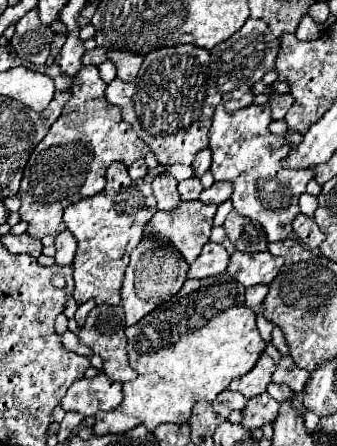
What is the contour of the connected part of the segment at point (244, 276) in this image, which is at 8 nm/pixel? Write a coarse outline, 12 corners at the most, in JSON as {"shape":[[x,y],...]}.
{"shape":[[234,252],[228,264],[240,284],[270,284],[282,258]]}

